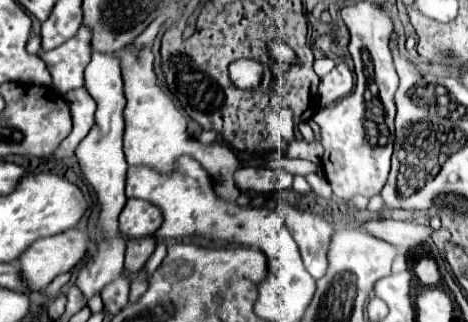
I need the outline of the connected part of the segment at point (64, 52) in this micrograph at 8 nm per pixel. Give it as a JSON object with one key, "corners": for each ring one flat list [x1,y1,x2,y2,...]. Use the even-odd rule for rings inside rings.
{"corners":[[82,25,78,33,64,45,48,53,40,53,52,75,52,87,60,95,84,87,84,67,90,63,92,57,90,43,92,43,92,31,90,27]]}

